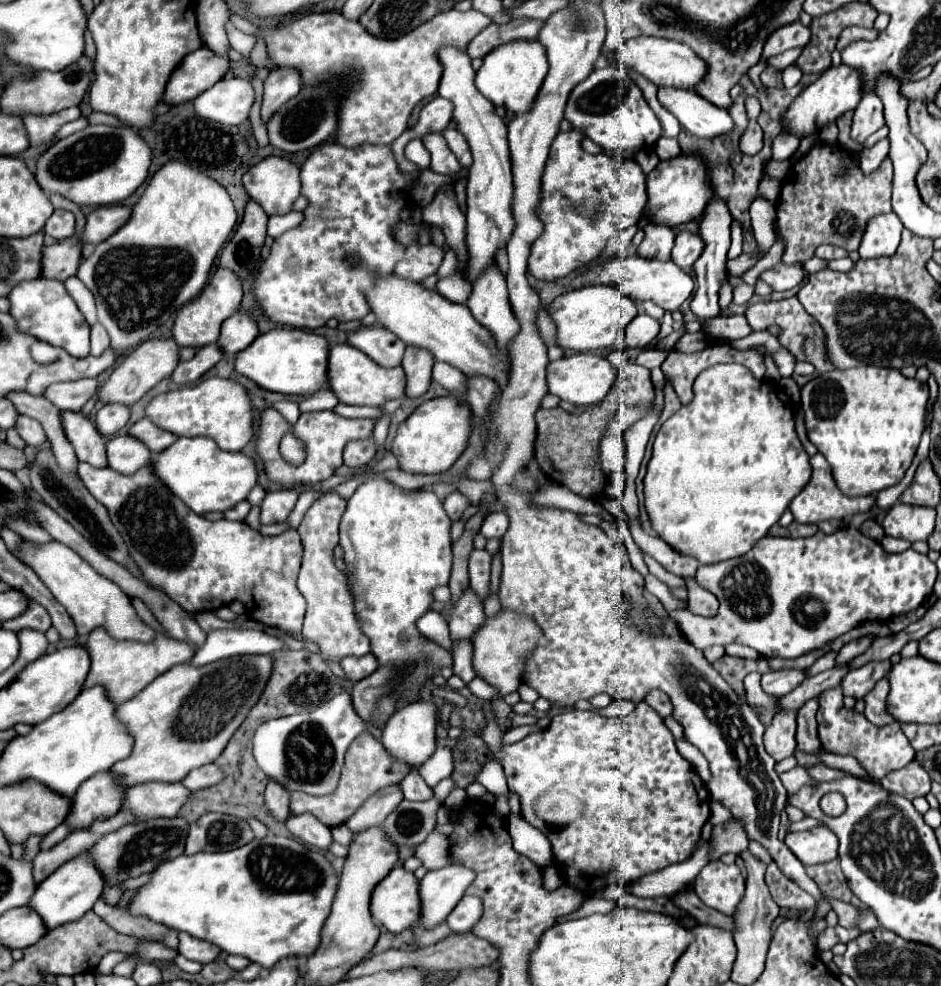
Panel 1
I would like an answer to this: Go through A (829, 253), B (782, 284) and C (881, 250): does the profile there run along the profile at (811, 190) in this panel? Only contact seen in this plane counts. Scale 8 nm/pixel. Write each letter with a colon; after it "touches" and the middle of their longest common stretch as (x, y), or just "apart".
A: touches (832, 245)
B: touches (791, 263)
C: touches (867, 223)

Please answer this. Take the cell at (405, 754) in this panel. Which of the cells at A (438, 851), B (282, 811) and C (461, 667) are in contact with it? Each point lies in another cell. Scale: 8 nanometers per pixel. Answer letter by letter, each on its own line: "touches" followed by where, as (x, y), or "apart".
A: apart
B: apart
C: apart

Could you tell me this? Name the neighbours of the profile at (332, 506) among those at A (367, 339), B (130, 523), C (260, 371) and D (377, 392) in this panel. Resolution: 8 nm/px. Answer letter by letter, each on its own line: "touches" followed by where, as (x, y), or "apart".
A: apart
B: touches (297, 577)
C: apart
D: apart

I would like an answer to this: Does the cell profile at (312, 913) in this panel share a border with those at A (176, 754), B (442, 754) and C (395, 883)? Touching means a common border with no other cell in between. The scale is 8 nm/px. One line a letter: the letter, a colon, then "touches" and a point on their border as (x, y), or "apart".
A: apart
B: apart
C: apart

